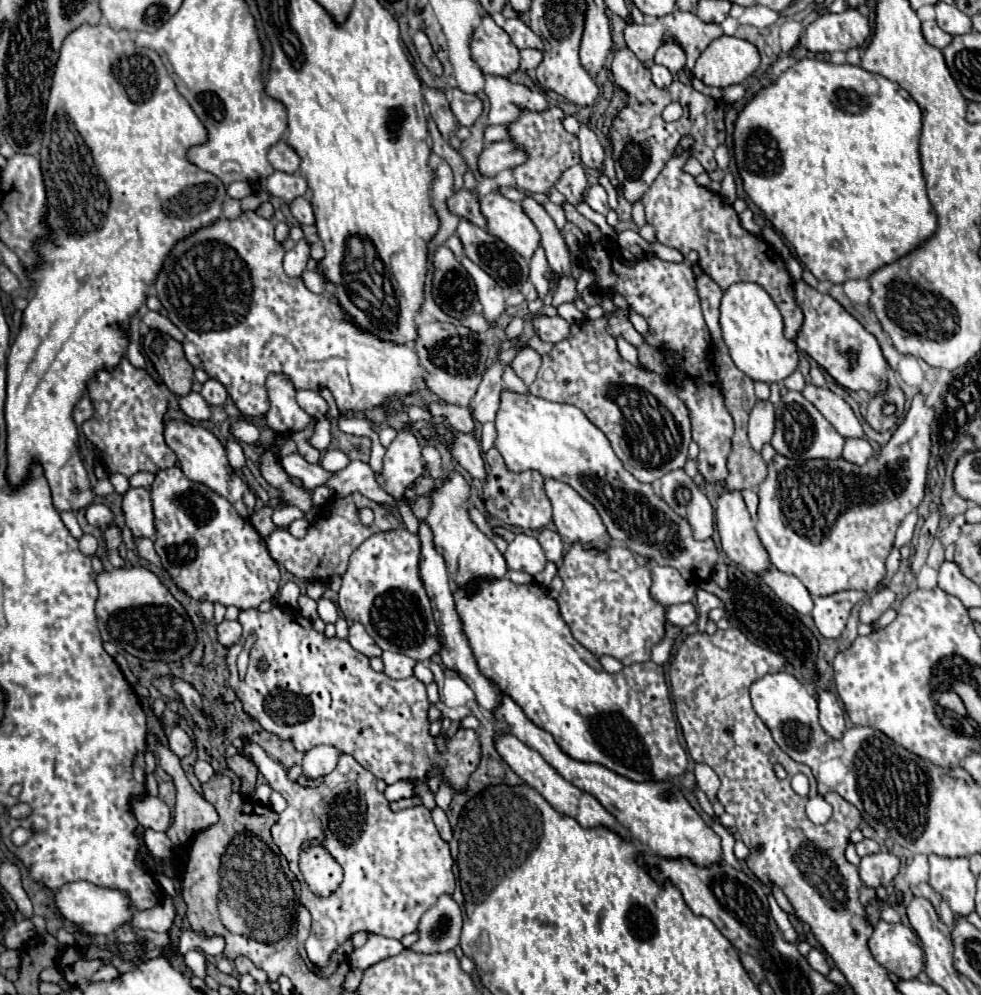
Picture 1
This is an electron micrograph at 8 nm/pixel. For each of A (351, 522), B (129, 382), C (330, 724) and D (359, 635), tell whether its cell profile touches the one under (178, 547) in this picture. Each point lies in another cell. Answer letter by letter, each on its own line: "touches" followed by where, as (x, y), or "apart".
A: touches (270, 553)
B: touches (165, 468)
C: touches (248, 608)
D: apart

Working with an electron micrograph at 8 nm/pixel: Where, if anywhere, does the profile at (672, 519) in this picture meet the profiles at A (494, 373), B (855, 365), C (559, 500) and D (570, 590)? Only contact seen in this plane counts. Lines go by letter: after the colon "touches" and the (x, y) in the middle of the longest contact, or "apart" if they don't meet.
A: touches (499, 404)
B: apart
C: touches (586, 500)
D: touches (629, 550)

